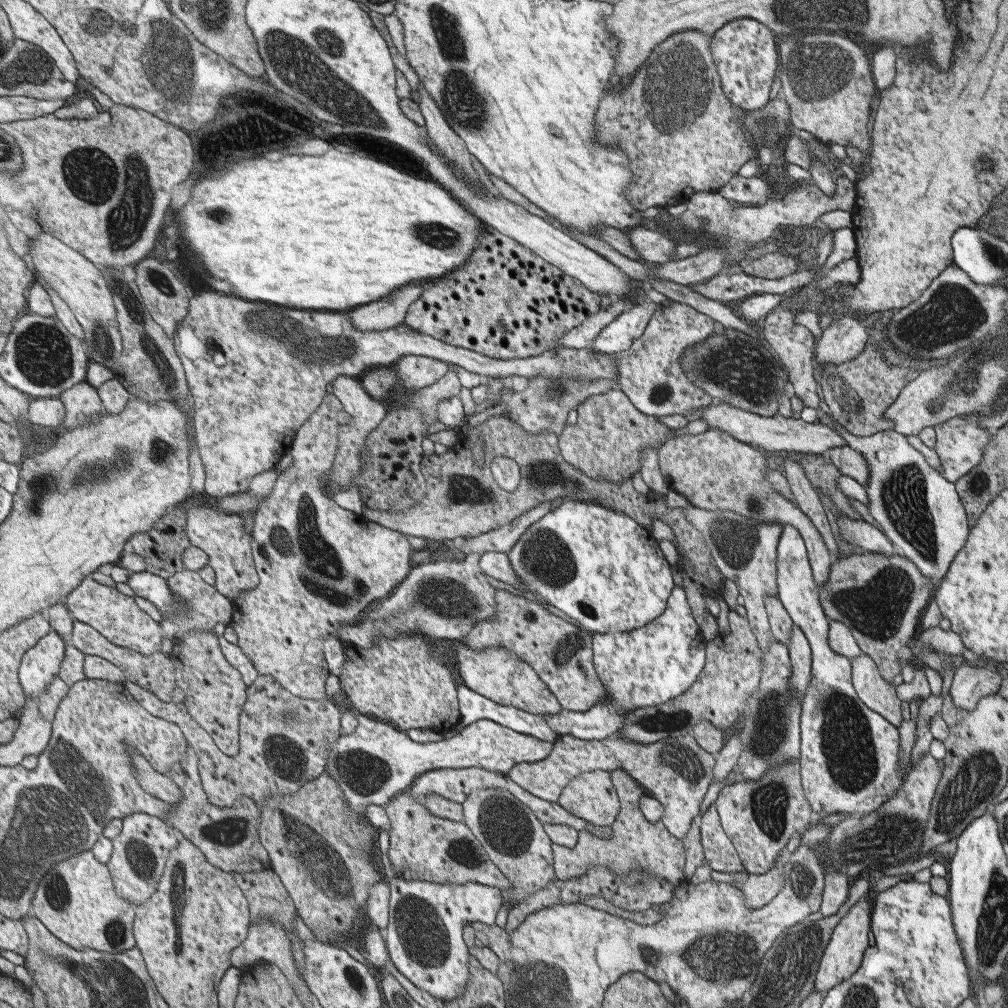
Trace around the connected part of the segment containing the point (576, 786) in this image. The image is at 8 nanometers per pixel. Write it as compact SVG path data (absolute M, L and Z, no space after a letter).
M594 770L582 773L582 775L572 778L562 791L563 794L557 803L574 816L583 818L595 826L612 826L621 809L617 790L611 781L611 773L608 771Z

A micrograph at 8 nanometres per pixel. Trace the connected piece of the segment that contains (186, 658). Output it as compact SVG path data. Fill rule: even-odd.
M192 631L184 639L174 643L174 651L171 656L177 665L177 679L180 688L187 692L187 701L190 712L200 721L200 724L209 730L219 747L230 756L241 753L241 720L242 710L249 702L249 687L241 670L238 670L228 659L221 647L221 638L214 631Z

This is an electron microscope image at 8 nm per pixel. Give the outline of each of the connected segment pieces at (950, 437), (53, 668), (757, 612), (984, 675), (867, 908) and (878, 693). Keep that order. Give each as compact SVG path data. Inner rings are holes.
M981 414L960 415L958 418L951 418L934 426L937 438L934 449L942 459L944 470L941 473L948 482L955 484L983 460L987 444L993 434L989 429L981 426L981 419L983 419Z
M53 631L26 653L21 666L21 681L29 698L40 702L41 696L61 674L68 642L60 633Z
M760 523L764 526L758 528L758 542L756 546L752 548L752 556L750 560L742 566L742 572L734 574L736 578L737 588L740 596L744 598L744 608L746 611L746 618L751 624L752 631L755 632L755 636L759 639L759 646L766 649L771 645L773 635L771 634L770 622L768 622L768 613L764 602L765 596L777 596L778 583L777 583L777 568L776 568L776 549L778 549L778 543L783 530L782 525L778 523Z
M962 662L954 673L950 695L957 708L974 710L983 696L999 692L1003 679L992 667Z
M868 899L857 902L844 918L841 918L839 925L834 928L827 947L823 950L820 965L815 977L815 990L825 996L828 991L836 985L848 981L862 966L862 959L866 949L872 945L871 934L871 909L872 903Z
M865 653L851 659L854 687L863 703L888 718L895 727L900 728L902 719L902 700L898 686L888 682L879 673L874 659Z

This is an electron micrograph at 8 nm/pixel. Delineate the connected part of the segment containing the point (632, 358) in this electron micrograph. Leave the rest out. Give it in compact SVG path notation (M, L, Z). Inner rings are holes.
M676 302L672 306L658 304L642 333L642 337L634 340L630 349L617 353L619 356L619 388L624 391L624 394L628 395L628 398L635 403L640 411L655 417L670 416L672 414L682 415L684 412L692 412L700 408L700 406L707 407L712 402L711 395L704 391L702 387L696 386L687 377L682 366L682 358L688 348L706 341L712 332L714 332L714 319L707 314L702 314L694 307Z

